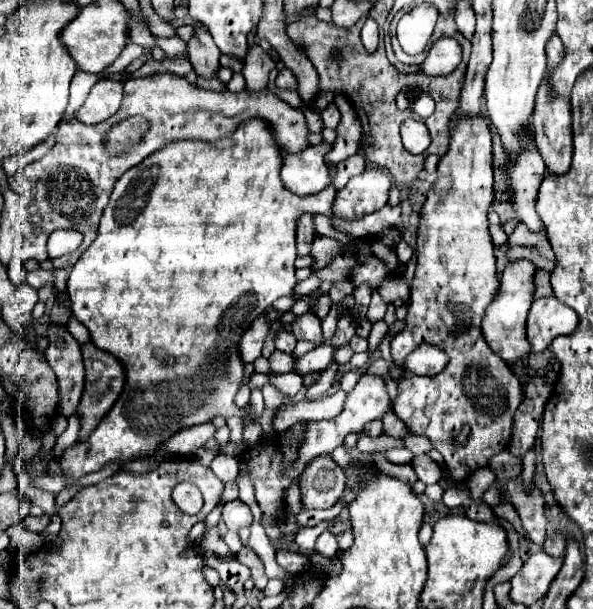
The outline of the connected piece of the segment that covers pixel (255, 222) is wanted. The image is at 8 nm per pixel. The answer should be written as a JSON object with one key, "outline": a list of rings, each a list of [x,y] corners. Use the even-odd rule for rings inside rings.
{"outline":[[[249,118],[249,120],[241,122],[237,126],[237,130],[233,132],[233,136],[229,136],[229,138],[221,138],[221,140],[215,140],[215,142],[205,142],[205,140],[177,140],[177,142],[169,142],[165,148],[153,152],[153,156],[145,158],[141,164],[129,168],[129,172],[125,172],[117,180],[117,184],[113,188],[113,194],[111,194],[111,200],[109,200],[109,204],[105,208],[105,214],[101,218],[95,242],[87,248],[85,254],[81,254],[81,258],[77,260],[77,264],[73,266],[73,270],[69,274],[67,292],[69,292],[69,298],[71,298],[71,310],[73,310],[75,318],[89,330],[93,344],[97,344],[97,348],[113,354],[115,358],[119,358],[125,364],[127,386],[121,392],[117,404],[99,422],[99,426],[91,432],[89,438],[85,438],[81,442],[75,442],[59,458],[51,456],[45,462],[43,472],[31,480],[31,484],[35,488],[41,488],[41,490],[51,492],[51,494],[57,496],[65,488],[67,482],[79,480],[81,476],[99,470],[101,466],[105,466],[111,460],[123,460],[125,462],[125,460],[149,456],[149,454],[155,452],[157,446],[161,446],[169,436],[173,436],[181,428],[211,422],[211,418],[219,416],[219,414],[227,418],[227,416],[233,416],[233,414],[239,412],[237,406],[233,404],[233,398],[235,398],[235,394],[237,394],[237,390],[241,386],[241,378],[243,378],[243,362],[241,362],[241,358],[239,358],[239,364],[235,364],[237,362],[237,354],[235,354],[237,340],[241,340],[241,336],[247,330],[247,326],[255,318],[259,318],[277,298],[293,296],[293,288],[297,284],[295,266],[293,266],[293,262],[295,262],[297,257],[295,236],[297,220],[299,220],[301,214],[305,214],[305,212],[309,212],[309,214],[325,214],[329,218],[329,224],[337,232],[343,232],[343,234],[353,236],[353,238],[363,238],[363,236],[369,236],[369,234],[379,234],[385,228],[391,228],[391,226],[395,226],[401,220],[401,206],[389,206],[389,204],[385,208],[365,216],[365,218],[357,218],[357,220],[335,218],[333,216],[333,200],[335,200],[336,190],[323,190],[323,192],[319,192],[315,196],[297,196],[297,194],[293,194],[293,192],[289,192],[285,188],[285,184],[281,180],[281,164],[283,164],[283,154],[281,154],[281,148],[277,146],[277,142],[273,138],[271,126],[267,122],[263,122],[263,118]],[[215,360],[217,360],[217,366],[215,368],[211,366],[209,374],[201,374],[199,376],[199,362],[215,362]]]}

